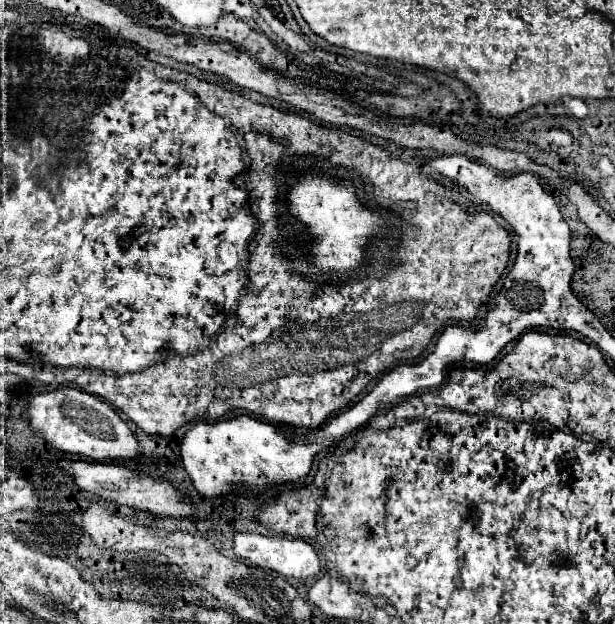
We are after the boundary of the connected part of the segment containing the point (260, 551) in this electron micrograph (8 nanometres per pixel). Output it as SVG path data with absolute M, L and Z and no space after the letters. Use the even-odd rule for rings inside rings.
M237 533L233 539L233 551L237 557L251 561L253 567L263 567L277 571L279 575L285 577L315 577L319 573L319 557L311 543L307 541L295 541L293 537L269 537L269 535L259 535L259 533Z

